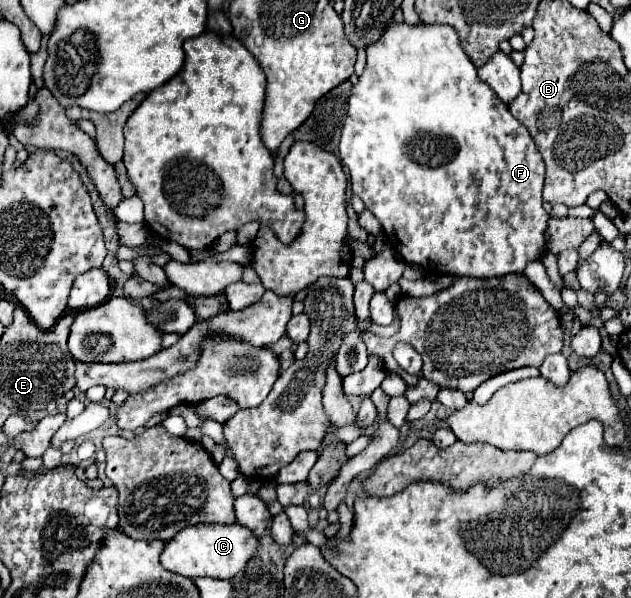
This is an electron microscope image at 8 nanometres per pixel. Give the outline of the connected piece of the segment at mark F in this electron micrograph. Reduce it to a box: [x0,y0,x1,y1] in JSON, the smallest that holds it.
[340,22,550,278]

